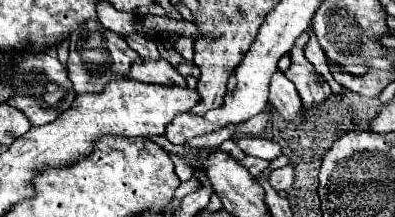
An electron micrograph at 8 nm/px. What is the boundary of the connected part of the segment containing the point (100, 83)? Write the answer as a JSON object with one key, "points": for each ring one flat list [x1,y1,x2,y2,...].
{"points":[[92,20,86,22,82,28,70,34,68,42,70,42,70,58,66,70,76,94,102,92,110,80,126,78,132,68,132,62,138,60,138,54,126,44,126,40,106,30,100,22,92,22]]}

